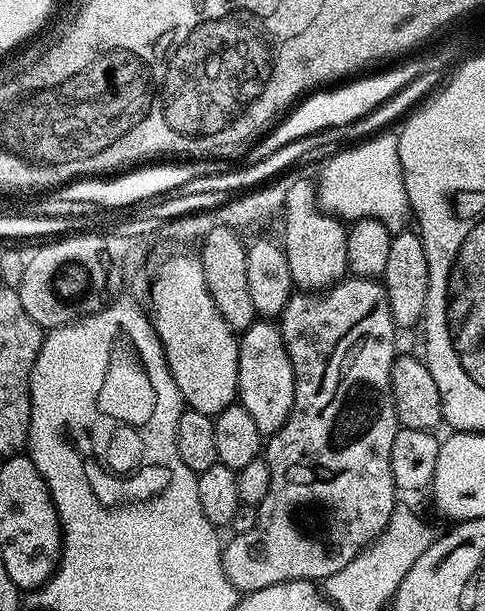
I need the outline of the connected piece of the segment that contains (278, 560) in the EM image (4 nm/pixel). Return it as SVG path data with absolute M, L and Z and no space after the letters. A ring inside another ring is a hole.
M344 277L325 291L318 293L292 294L287 308L281 316L283 328L283 340L287 346L287 352L293 365L295 374L295 400L293 409L285 421L285 425L276 435L270 436L265 443L265 458L271 464L271 484L265 501L259 504L259 520L249 533L235 535L232 543L229 542L223 549L223 568L225 575L235 590L240 593L260 591L269 585L277 585L285 581L297 581L298 579L310 579L322 581L328 579L333 573L345 569L353 557L357 557L362 551L374 543L375 539L389 525L389 519L393 517L397 502L397 488L393 481L393 437L399 432L399 418L395 408L395 393L391 387L391 371L397 358L395 351L395 334L397 328L391 310L389 309L389 297L379 279L363 279L360 277Z

